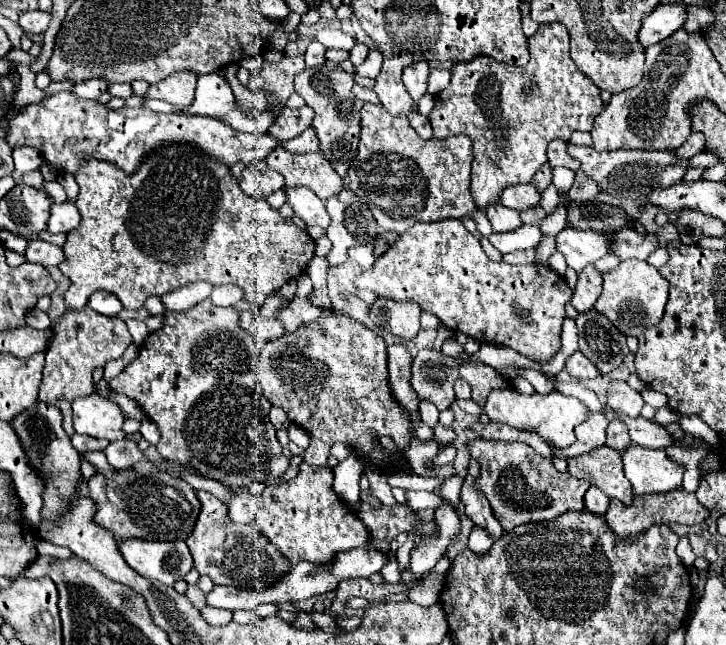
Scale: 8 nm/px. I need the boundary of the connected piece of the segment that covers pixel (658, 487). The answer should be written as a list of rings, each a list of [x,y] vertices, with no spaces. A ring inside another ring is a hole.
[[[631,445],[623,453],[625,475],[635,495],[667,493],[681,487],[683,467],[673,463],[665,451]]]

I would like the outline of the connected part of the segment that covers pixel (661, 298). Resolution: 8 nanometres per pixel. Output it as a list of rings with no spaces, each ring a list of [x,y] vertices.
[[[629,259],[603,273],[603,291],[595,301],[595,311],[605,315],[623,335],[639,337],[649,325],[659,323],[669,299],[669,283],[647,261]]]

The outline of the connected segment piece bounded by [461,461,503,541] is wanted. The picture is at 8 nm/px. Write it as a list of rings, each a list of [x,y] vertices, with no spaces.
[[[471,461],[467,479],[465,479],[463,489],[461,489],[461,501],[465,503],[465,515],[473,521],[473,525],[485,529],[495,541],[495,539],[499,539],[503,535],[503,527],[495,519],[485,495],[479,493],[477,489],[473,489],[473,483],[475,483],[477,477],[479,477],[479,463]]]

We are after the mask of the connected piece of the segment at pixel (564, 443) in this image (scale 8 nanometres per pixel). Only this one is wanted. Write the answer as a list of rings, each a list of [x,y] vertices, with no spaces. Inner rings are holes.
[[[491,391],[485,403],[485,413],[491,421],[505,423],[509,427],[521,429],[521,431],[535,431],[541,435],[545,443],[551,443],[555,449],[565,449],[575,443],[575,425],[587,421],[589,409],[575,397],[567,397],[561,393],[549,393],[549,395],[521,395],[517,391]]]

